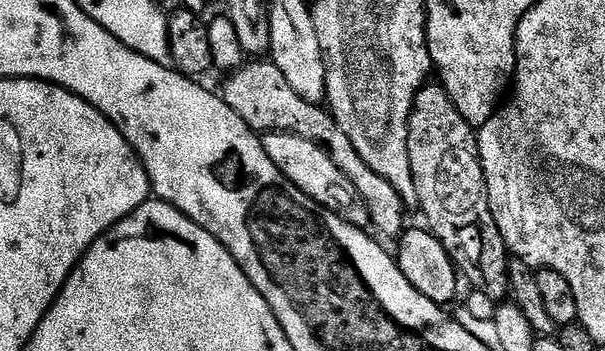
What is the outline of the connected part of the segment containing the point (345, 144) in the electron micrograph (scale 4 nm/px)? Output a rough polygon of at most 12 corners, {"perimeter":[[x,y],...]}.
{"perimeter":[[273,61],[238,72],[236,107],[254,132],[320,144],[364,200],[404,200],[329,111]]}

